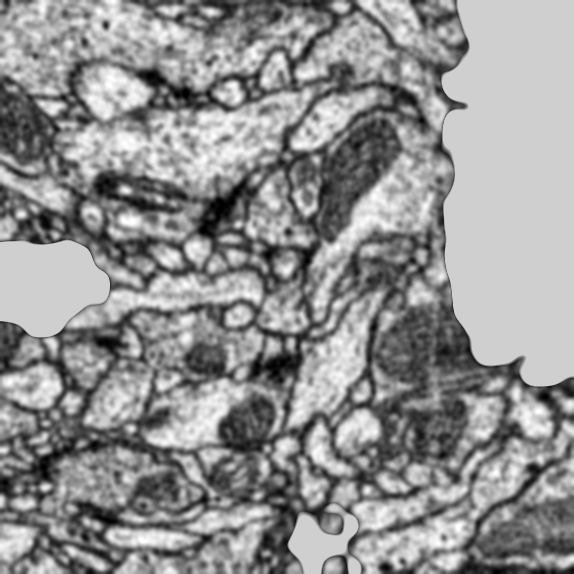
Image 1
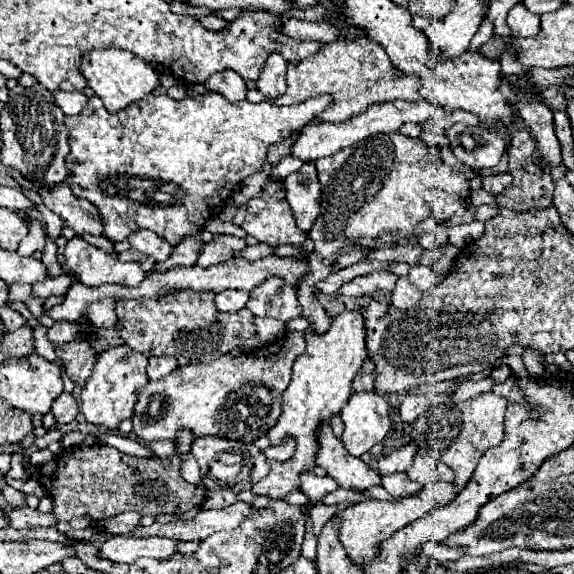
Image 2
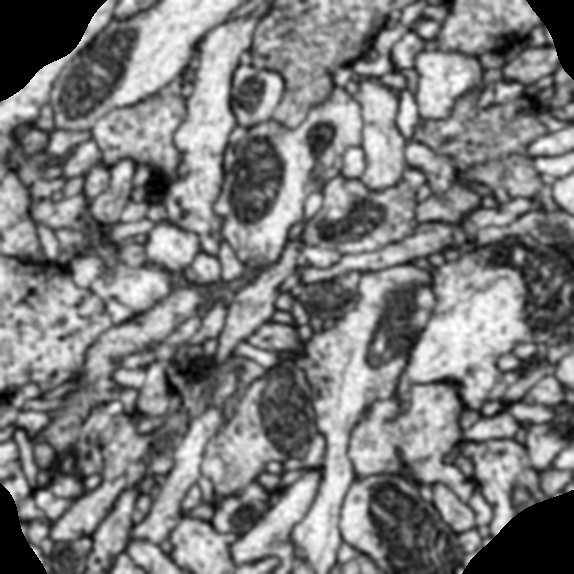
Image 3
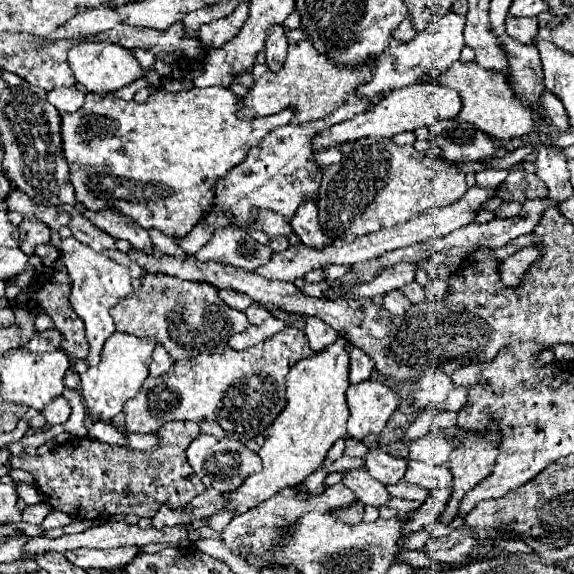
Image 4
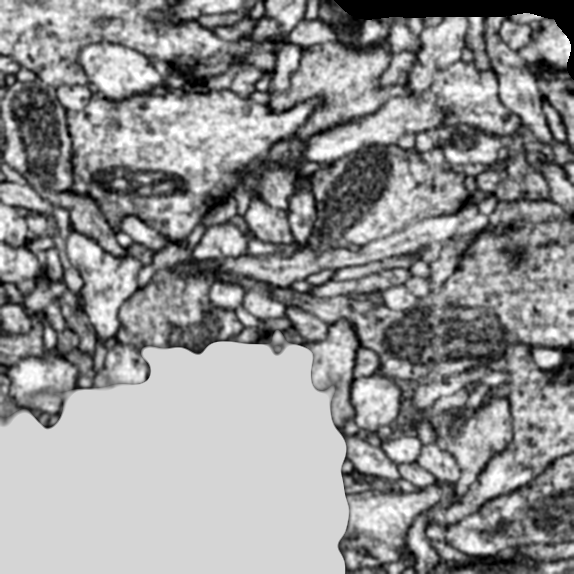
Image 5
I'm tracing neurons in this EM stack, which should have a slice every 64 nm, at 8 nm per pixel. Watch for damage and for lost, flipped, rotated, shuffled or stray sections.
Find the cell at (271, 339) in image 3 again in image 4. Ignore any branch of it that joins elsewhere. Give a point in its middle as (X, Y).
(306, 224)

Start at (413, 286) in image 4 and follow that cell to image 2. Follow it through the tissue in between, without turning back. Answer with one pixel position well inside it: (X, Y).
(424, 277)

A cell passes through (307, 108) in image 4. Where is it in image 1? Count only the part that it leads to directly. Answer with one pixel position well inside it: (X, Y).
(359, 43)

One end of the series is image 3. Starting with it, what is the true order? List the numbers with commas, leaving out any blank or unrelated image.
3, 4, 5, 2, 1

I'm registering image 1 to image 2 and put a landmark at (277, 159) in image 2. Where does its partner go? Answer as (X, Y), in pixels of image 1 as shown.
(279, 152)

